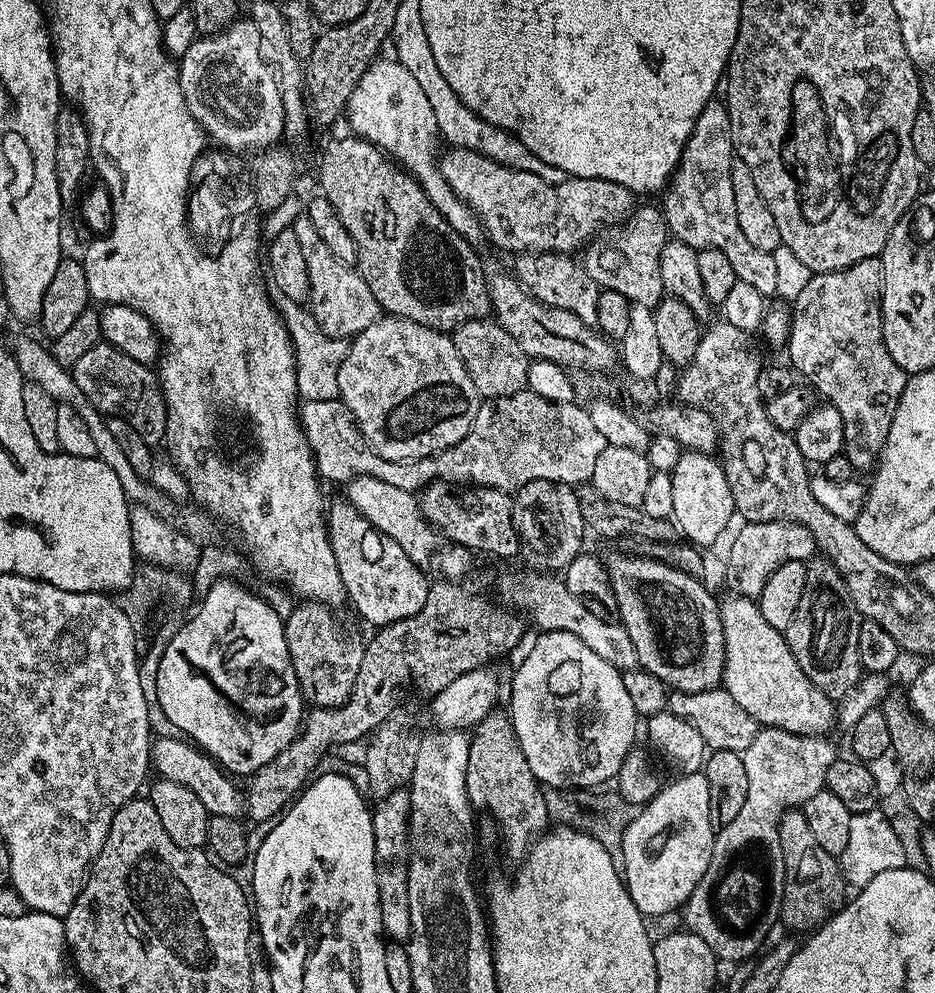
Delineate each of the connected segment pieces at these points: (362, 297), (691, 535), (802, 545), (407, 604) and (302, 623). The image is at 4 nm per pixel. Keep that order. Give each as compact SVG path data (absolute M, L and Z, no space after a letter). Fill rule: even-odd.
M300 214L296 221L291 221L290 227L294 234L298 234L298 243L302 245L302 258L306 258L306 274L310 274L307 303L321 331L329 338L351 338L380 319L382 309L370 286L366 286L353 265L344 264L334 258L334 254L330 254L330 249L326 247L326 242L322 242L318 230L314 230L314 222L310 222L308 215Z
M683 451L671 471L675 525L686 534L685 539L700 548L714 543L735 517L735 504L723 464L709 453Z
M775 520L774 522L758 522L757 524L745 523L744 528L736 532L732 540L732 549L728 552L728 580L732 583L731 591L738 596L750 596L758 598L770 582L770 578L786 562L791 560L811 561L817 555L818 549L816 539L813 538L811 530L803 528L801 524L791 520Z
M340 498L333 504L331 501L326 512L326 523L328 541L332 543L334 550L334 562L338 562L338 574L342 574L347 603L349 605L352 603L356 607L357 614L366 623L372 624L371 626L376 628L385 628L387 624L393 624L402 618L410 618L410 614L418 614L418 610L422 610L422 606L426 602L430 580L424 577L425 569L414 563L406 554L406 550L402 550L402 546L398 546L398 542L394 542L394 538L373 528L370 521L347 498Z
M304 600L289 616L283 617L286 646L290 650L290 662L294 666L294 674L298 674L298 686L309 705L317 708L336 708L354 690L354 682L358 678L358 666L362 666L364 657L363 639L359 640L348 628L340 625L333 609L327 604L319 604L317 600Z

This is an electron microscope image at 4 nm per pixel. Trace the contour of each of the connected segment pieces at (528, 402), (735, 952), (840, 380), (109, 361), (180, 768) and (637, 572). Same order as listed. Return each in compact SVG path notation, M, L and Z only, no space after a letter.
M530 391L519 392L513 396L503 396L502 398L494 398L493 400L485 399L481 403L478 414L474 418L474 426L470 426L470 430L466 434L466 438L462 438L462 442L458 442L454 447L448 449L447 452L440 452L436 456L427 456L421 460L387 460L382 458L365 442L363 434L355 420L352 419L347 410L342 410L342 404L339 399L330 401L305 401L298 410L298 419L301 423L301 428L304 431L305 440L311 446L313 456L316 460L317 473L325 480L332 480L334 482L347 483L355 476L373 476L382 482L390 482L390 486L398 486L398 490L406 490L413 494L419 493L421 490L433 484L436 480L444 480L447 484L453 486L479 486L482 488L500 488L506 493L515 493L517 488L526 486L526 482L534 482L535 480L558 480L561 484L571 484L573 486L584 486L589 483L594 474L594 465L598 463L598 454L602 454L602 450L606 447L602 434L594 427L594 422L590 418L587 407L581 406L579 408L576 402L557 402L554 400L547 400L538 394Z
M765 727L757 731L754 742L750 742L742 755L748 783L746 802L742 802L742 810L738 810L734 822L723 825L715 833L709 868L682 908L684 920L688 923L685 924L687 931L702 938L702 942L706 942L721 961L751 961L765 947L764 939L771 934L772 927L777 927L784 889L784 859L778 842L780 819L785 812L799 809L807 800L814 798L814 794L825 791L826 770L830 770L838 758L835 746L824 736L799 736L781 728Z
M871 256L862 262L854 262L854 266L849 268L813 274L810 282L806 282L806 287L802 289L802 294L798 294L798 298L790 304L792 329L786 353L788 352L789 358L792 359L791 367L799 375L801 372L809 380L805 381L827 403L835 406L838 414L842 414L844 427L842 455L850 460L856 470L875 469L882 446L886 442L886 434L890 434L890 422L894 418L894 410L909 378L909 373L904 372L902 366L898 366L898 362L890 358L890 350L886 350L880 309L883 281L880 261L877 257Z
M99 342L90 347L70 371L74 382L78 382L78 390L82 390L82 394L86 394L88 401L105 417L117 416L130 422L130 426L142 434L142 442L147 444L156 446L159 440L161 443L165 439L168 431L168 403L164 400L164 391L160 389L159 375L149 365L130 358L130 354L122 354L122 350L112 344Z
M179 735L164 736L153 739L151 767L156 768L161 777L170 782L178 782L194 792L202 801L211 816L234 817L243 815L246 808L246 798L243 791L230 780L232 779L211 756L197 748L194 744L182 739Z
M613 550L606 556L604 569L608 572L614 598L618 598L619 623L623 624L626 634L630 634L630 642L634 642L639 667L645 668L667 684L669 689L678 692L701 692L721 687L726 646L720 617L720 600L712 597L712 592L703 584L703 579L671 568L660 560L648 560L645 556L627 556L619 550Z

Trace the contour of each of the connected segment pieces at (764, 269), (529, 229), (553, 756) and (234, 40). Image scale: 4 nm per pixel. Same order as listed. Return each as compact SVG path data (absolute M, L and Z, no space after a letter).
M719 102L708 104L702 114L698 114L698 122L694 122L694 130L680 155L680 164L663 193L664 220L668 223L669 233L691 248L722 250L730 266L734 266L736 279L750 282L758 294L772 298L776 296L778 286L772 253L754 250L738 226L738 210L734 210L734 184L730 182L733 159L727 107Z
M455 146L439 157L438 163L446 182L454 190L458 199L472 207L480 224L484 227L487 239L493 240L498 247L516 248L525 252L562 252L575 253L583 249L597 234L603 233L609 226L621 223L633 211L634 194L618 182L599 180L598 178L565 178L557 184L547 184L538 174L530 174L526 170L514 170L510 166L502 166L480 152L472 152L468 148Z
M540 632L537 637L537 640L532 644L532 649L525 654L524 661L517 666L516 673L512 676L512 708L510 707L518 746L522 746L522 754L526 754L526 763L530 765L530 770L534 770L534 778L549 789L551 789L550 787L572 788L571 790L592 790L597 786L607 785L604 784L607 780L608 783L615 781L622 762L626 762L626 754L632 751L637 743L636 723L638 723L638 717L630 702L630 693L626 691L626 682L621 669L610 666L610 662L606 662L606 658L598 658L598 654L594 654L594 650L590 650L590 646L586 646L586 642L582 642L582 638L574 638L574 634Z
M240 18L215 36L200 36L184 56L179 57L180 86L186 106L205 133L220 143L217 145L221 149L233 148L236 152L244 152L247 148L265 150L277 143L272 132L264 126L264 120L260 120L260 114L284 116L284 99L281 93L260 96L260 92L270 86L270 80L266 84L252 84L250 66L256 62L256 56L258 60L266 59L260 46L258 26L254 26L250 18Z

